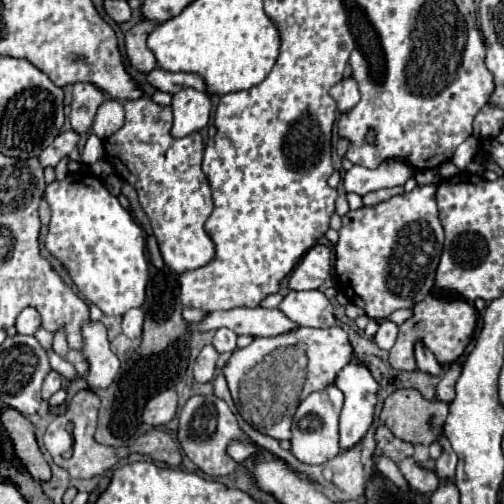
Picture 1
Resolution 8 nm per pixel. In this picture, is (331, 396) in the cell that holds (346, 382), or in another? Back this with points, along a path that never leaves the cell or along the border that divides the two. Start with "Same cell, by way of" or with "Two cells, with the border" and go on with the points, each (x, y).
Two cells, with the border (334, 383), (344, 394), (343, 409), (339, 418), (340, 445), (342, 449)

